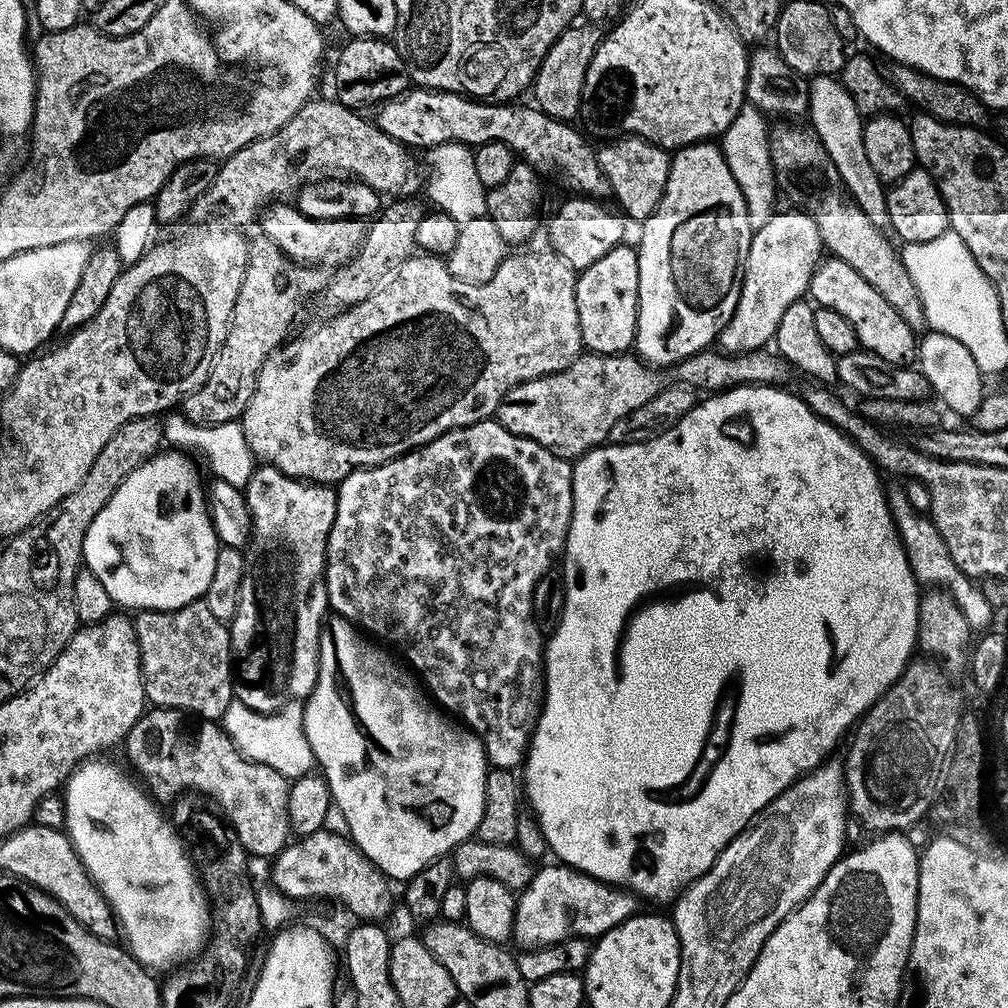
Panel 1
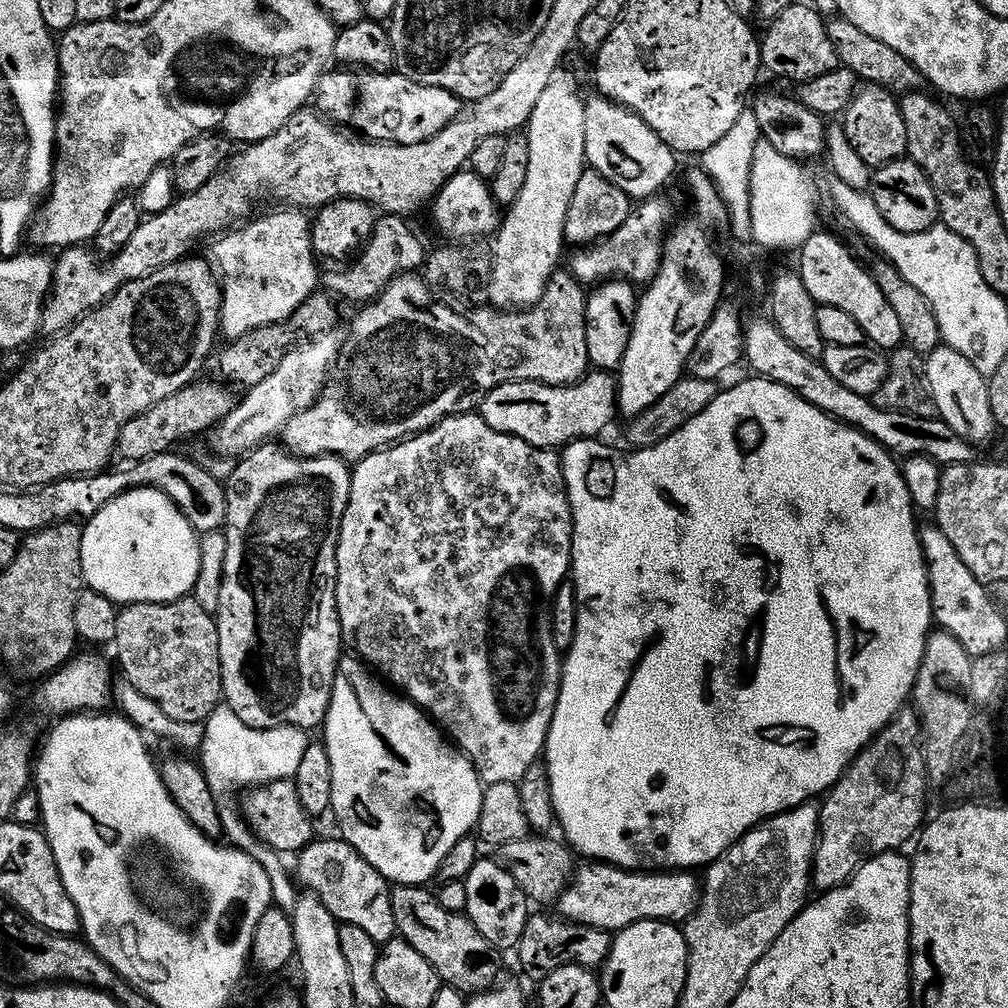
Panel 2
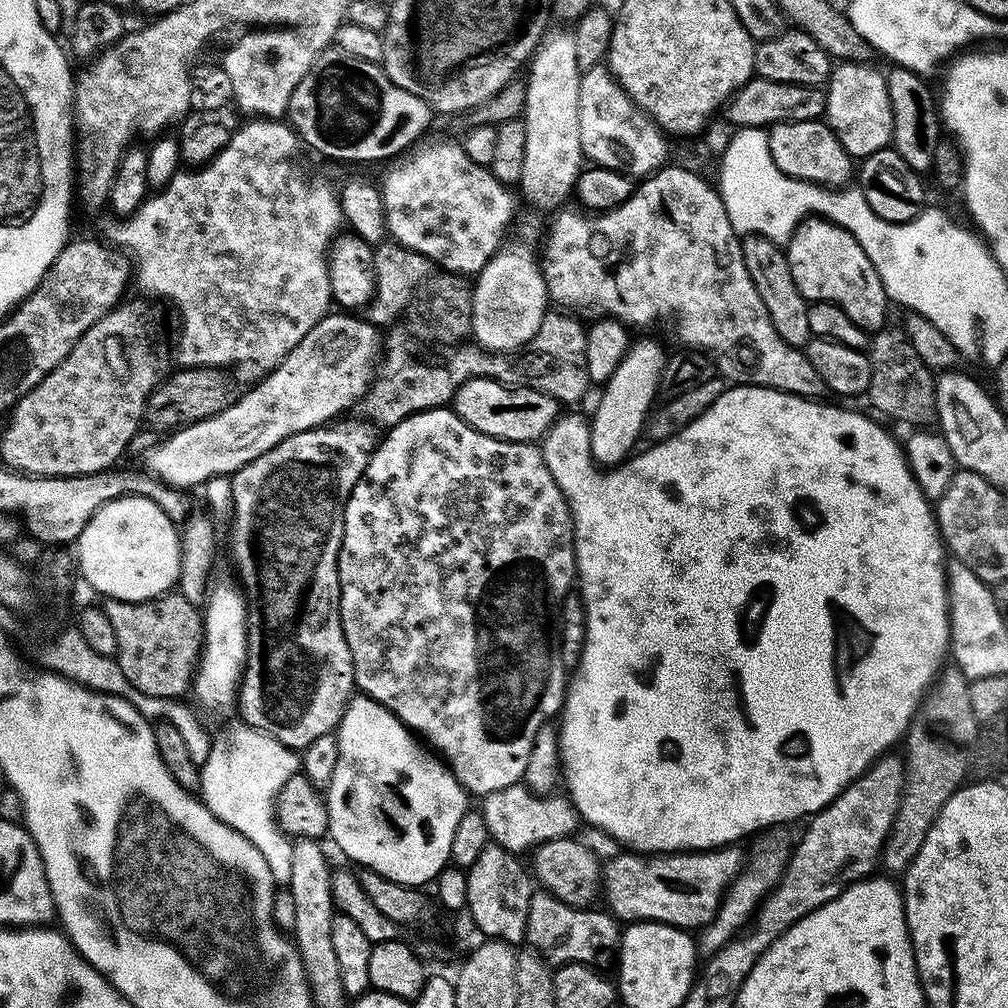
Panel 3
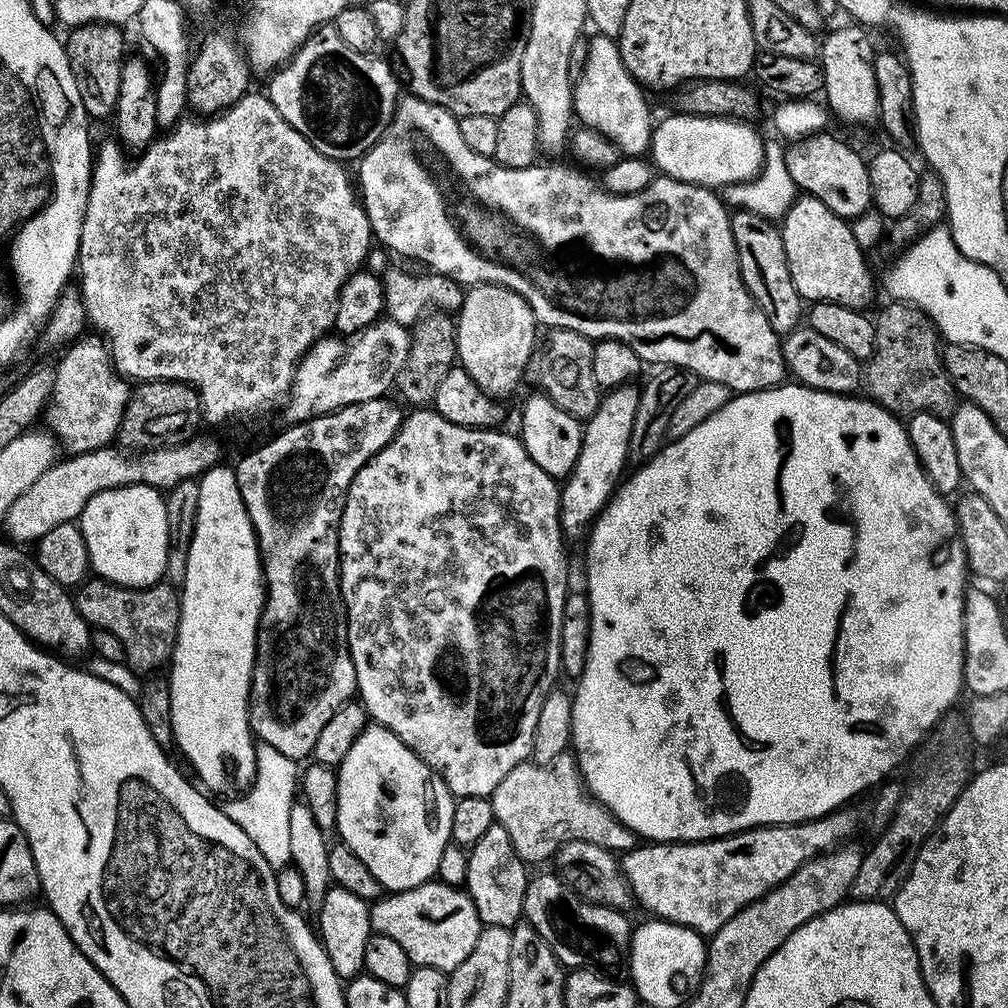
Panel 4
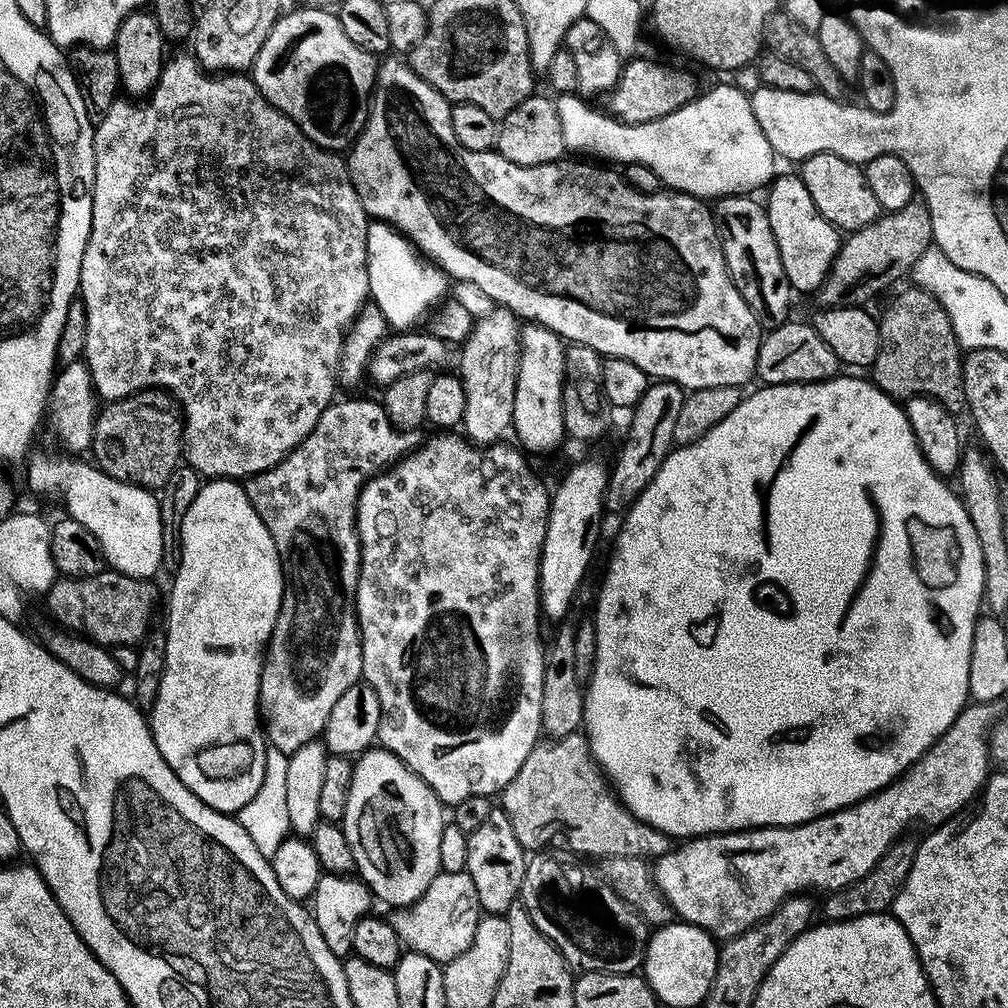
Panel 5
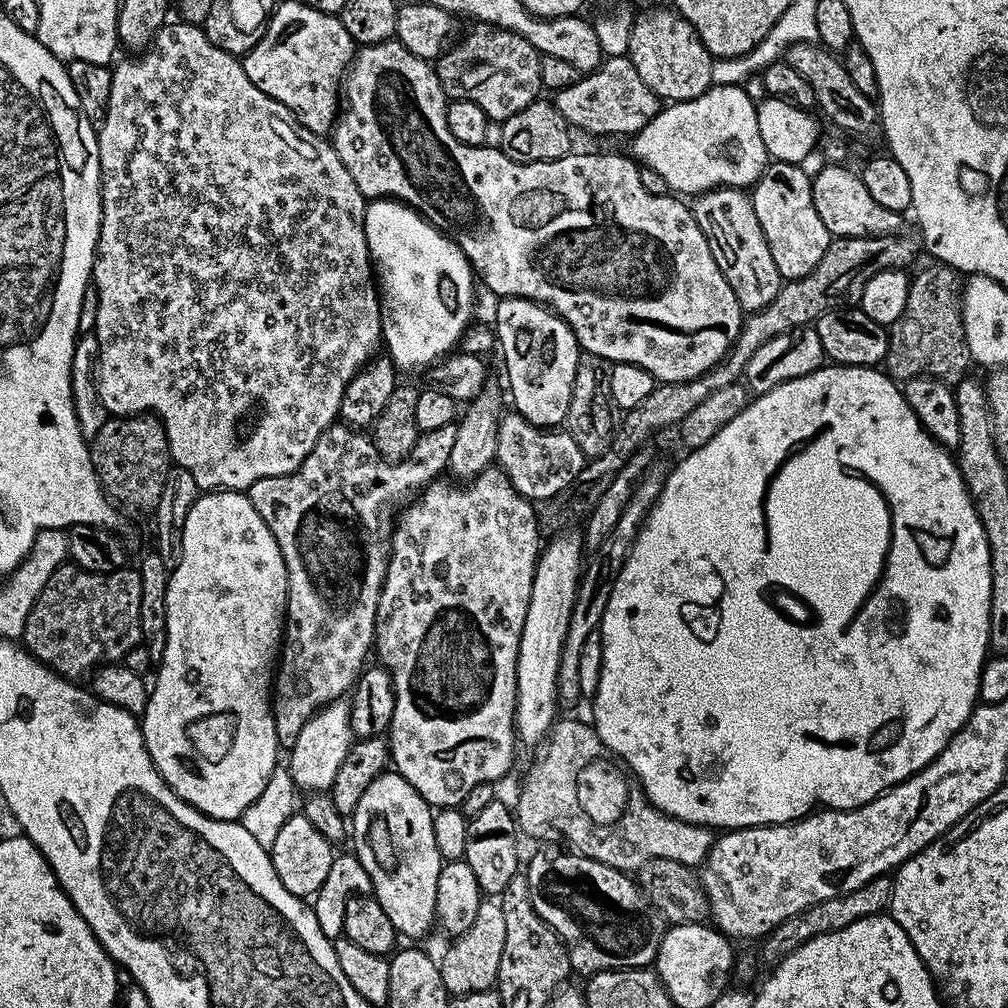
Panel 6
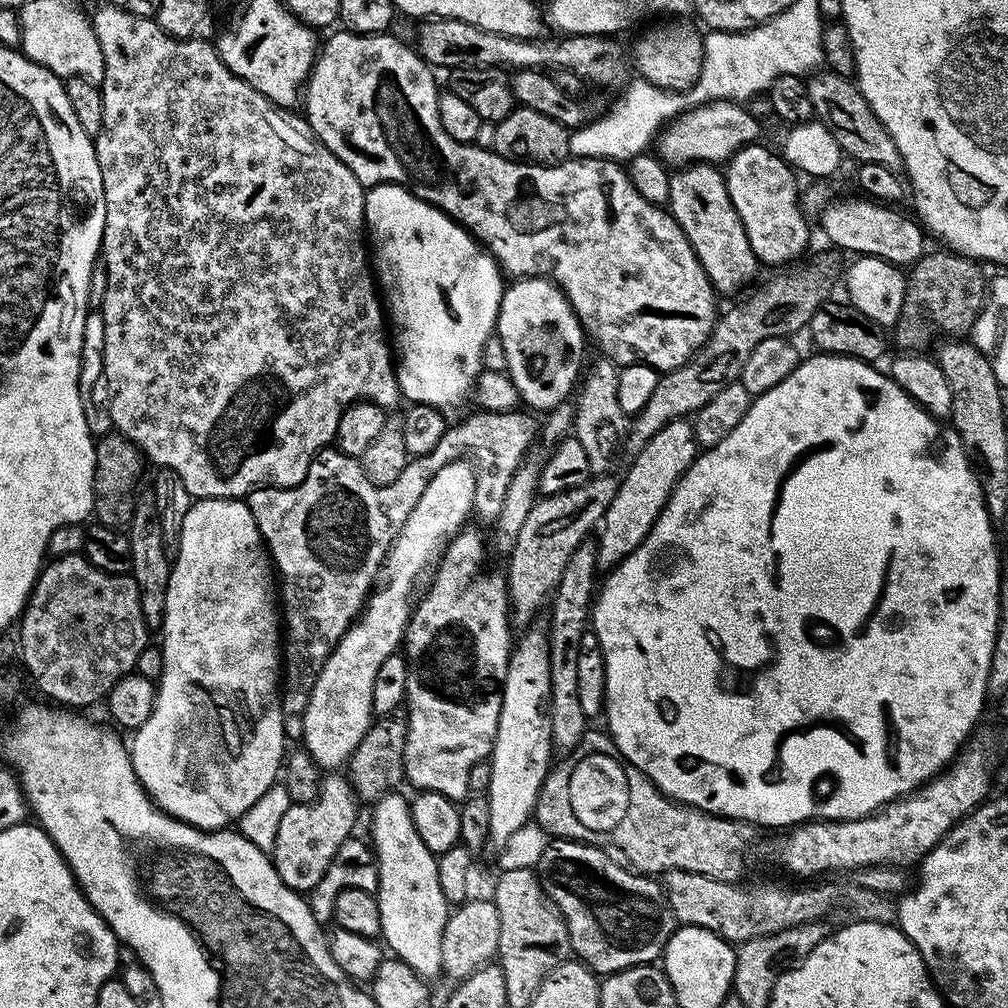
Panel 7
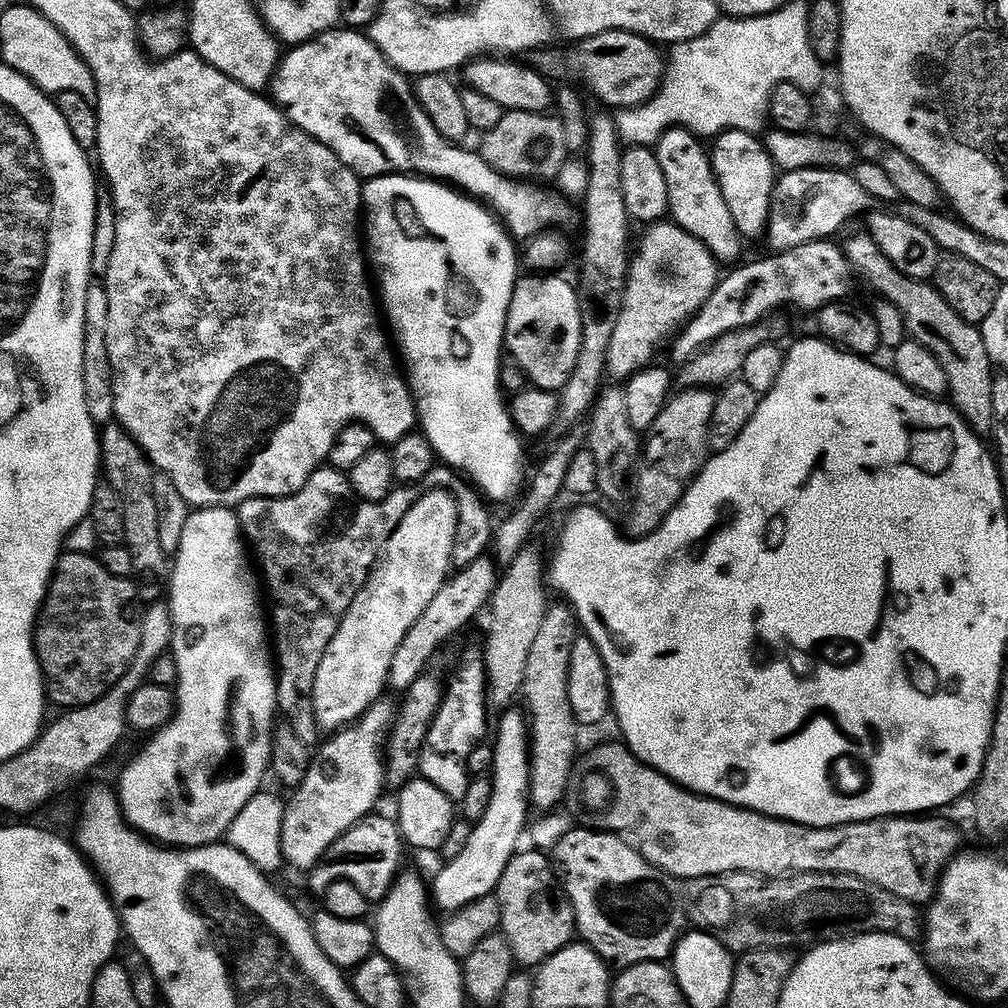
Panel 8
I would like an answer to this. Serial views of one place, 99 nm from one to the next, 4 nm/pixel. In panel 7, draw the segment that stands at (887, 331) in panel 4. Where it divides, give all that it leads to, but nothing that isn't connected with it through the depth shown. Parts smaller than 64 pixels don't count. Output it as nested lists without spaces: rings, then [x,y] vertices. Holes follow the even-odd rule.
[[[940,250],[944,252],[925,251],[923,258],[917,264],[911,265],[910,271],[907,273],[906,279],[908,289],[906,290],[906,298],[902,306],[902,314],[900,320],[894,326],[896,332],[896,340],[894,336],[894,344],[900,350],[924,350],[928,344],[928,339],[932,336],[932,324],[943,335],[948,338],[964,338],[972,331],[972,327],[976,325],[976,319],[980,317],[980,312],[984,309],[984,304],[988,300],[988,289],[990,287],[989,277],[984,277],[984,272],[977,261],[972,260],[968,256],[961,256],[959,252],[951,250]]]

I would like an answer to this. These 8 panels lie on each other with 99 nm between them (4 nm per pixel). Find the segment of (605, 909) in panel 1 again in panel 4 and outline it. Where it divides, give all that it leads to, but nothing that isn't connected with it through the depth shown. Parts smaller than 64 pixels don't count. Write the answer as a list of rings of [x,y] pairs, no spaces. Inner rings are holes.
[[[837,810],[817,820],[805,820],[802,824],[783,826],[765,826],[749,828],[746,832],[737,832],[735,836],[721,836],[718,840],[698,840],[678,844],[644,842],[623,853],[622,867],[624,877],[632,888],[635,903],[640,904],[655,919],[668,920],[672,924],[681,924],[683,928],[693,928],[701,934],[716,932],[734,914],[738,914],[755,900],[760,900],[774,886],[778,886],[794,870],[801,868],[807,860],[825,852],[831,852],[856,828],[856,816],[849,810]]]

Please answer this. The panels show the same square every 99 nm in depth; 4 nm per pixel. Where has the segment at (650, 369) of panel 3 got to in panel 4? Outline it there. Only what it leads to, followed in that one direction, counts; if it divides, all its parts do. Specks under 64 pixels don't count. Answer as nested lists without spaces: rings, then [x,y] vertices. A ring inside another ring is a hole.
[[[631,383],[605,391],[598,410],[594,410],[592,417],[583,425],[584,437],[578,458],[560,490],[560,526],[565,537],[583,537],[621,483],[625,475],[624,468],[629,467],[630,430],[634,430],[634,414],[638,410],[639,401],[640,388]]]

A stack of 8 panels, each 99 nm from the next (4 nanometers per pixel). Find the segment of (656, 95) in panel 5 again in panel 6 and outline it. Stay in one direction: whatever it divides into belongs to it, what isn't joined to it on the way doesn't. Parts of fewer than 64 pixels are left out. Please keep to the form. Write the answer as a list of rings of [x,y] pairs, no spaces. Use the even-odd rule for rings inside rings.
[[[627,55],[609,56],[601,60],[600,65],[593,72],[583,73],[574,85],[556,90],[554,103],[558,114],[562,114],[562,118],[566,118],[566,122],[573,129],[581,128],[592,136],[626,136],[626,138],[635,136],[662,109],[662,100],[642,82],[642,78],[638,76]]]

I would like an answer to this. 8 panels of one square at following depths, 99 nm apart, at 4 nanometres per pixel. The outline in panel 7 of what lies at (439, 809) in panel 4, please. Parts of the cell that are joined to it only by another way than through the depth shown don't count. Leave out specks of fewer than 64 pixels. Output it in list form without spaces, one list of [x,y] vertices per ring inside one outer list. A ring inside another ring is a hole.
[[[400,794],[381,796],[375,801],[372,812],[372,836],[370,843],[376,853],[378,866],[378,887],[374,893],[380,913],[382,914],[382,930],[380,936],[383,943],[390,949],[391,955],[397,960],[406,962],[410,970],[414,970],[425,978],[440,976],[442,972],[442,934],[444,922],[448,919],[450,905],[442,894],[440,885],[440,865],[437,853],[431,852],[418,838],[418,830],[414,830],[414,818],[407,799],[403,800]]]

